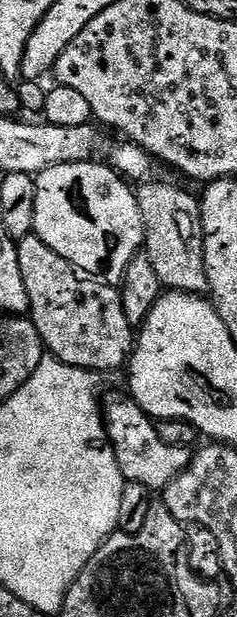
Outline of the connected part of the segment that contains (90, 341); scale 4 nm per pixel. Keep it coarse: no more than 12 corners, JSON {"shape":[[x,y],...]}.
{"shape":[[17,241],[29,320],[68,366],[114,372],[135,325],[115,285]]}

